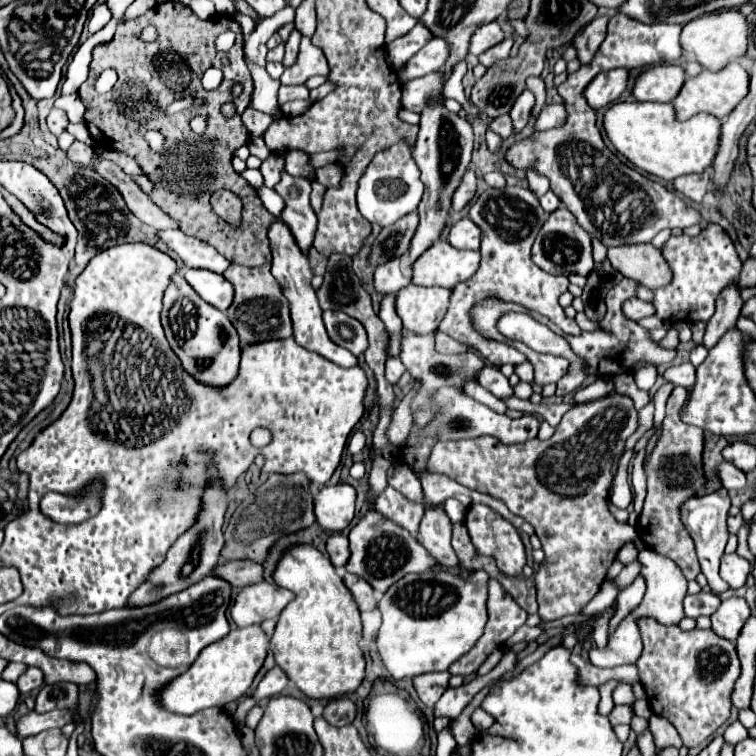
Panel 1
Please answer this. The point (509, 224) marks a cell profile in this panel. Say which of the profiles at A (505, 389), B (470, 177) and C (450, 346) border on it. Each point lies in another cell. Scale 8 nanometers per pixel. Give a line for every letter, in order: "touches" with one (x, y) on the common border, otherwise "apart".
A: touches (493, 364)
B: touches (474, 197)
C: touches (454, 338)

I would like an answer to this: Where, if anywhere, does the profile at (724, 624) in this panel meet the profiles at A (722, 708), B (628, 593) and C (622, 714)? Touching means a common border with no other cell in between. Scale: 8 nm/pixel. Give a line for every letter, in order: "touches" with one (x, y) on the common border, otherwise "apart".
A: touches (721, 636)
B: apart
C: apart

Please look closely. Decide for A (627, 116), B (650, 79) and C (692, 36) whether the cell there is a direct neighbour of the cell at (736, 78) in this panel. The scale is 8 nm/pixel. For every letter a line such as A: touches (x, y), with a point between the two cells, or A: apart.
A: touches (694, 115)
B: touches (679, 90)
C: touches (724, 66)

